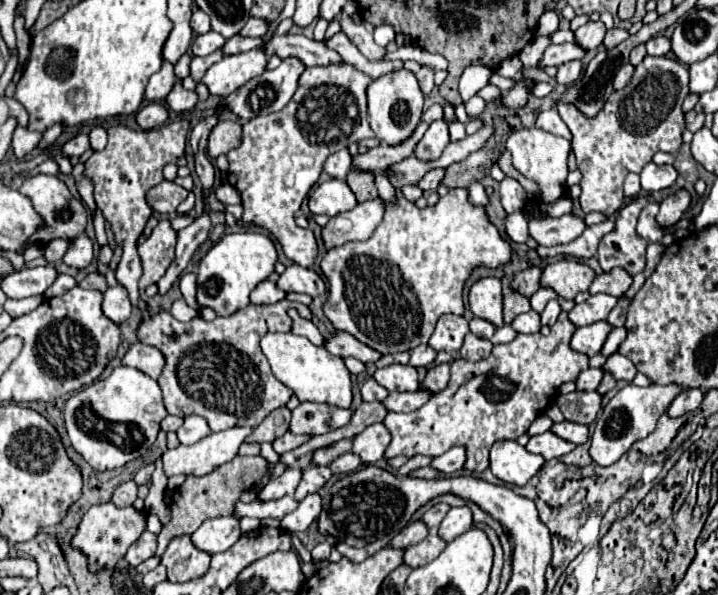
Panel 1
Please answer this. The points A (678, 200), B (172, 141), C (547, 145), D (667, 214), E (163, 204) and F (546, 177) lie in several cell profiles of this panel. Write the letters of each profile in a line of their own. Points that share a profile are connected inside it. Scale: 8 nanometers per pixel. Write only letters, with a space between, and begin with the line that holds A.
A D
B
C F
E

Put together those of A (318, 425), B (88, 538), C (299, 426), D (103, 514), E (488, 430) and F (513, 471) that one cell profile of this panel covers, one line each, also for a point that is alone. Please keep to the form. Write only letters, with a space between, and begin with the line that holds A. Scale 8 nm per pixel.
A C
B D
E
F

